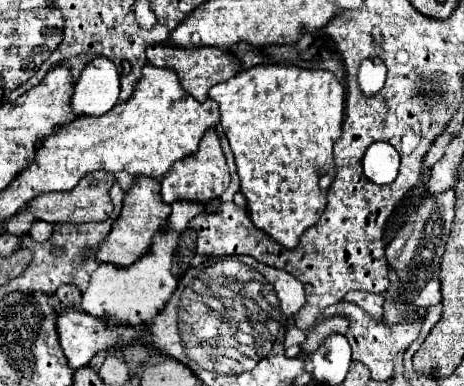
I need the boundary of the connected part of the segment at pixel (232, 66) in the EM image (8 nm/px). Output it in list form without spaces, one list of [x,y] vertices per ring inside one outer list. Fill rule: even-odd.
[[[157,44],[157,46],[149,46],[145,56],[147,56],[147,62],[157,68],[171,68],[179,76],[183,90],[191,94],[197,102],[205,102],[211,86],[233,78],[241,70],[241,64],[233,54],[229,54],[227,50],[209,48],[209,46],[179,48],[179,46],[169,46],[169,44]]]

